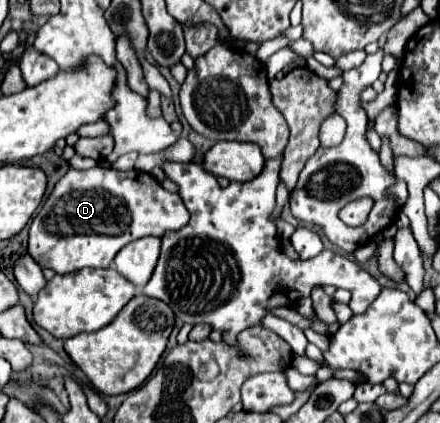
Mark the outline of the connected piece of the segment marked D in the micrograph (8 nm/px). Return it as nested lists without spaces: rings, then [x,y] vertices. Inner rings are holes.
[[[93,167],[93,169],[87,169],[87,171],[67,171],[65,177],[59,179],[59,183],[55,185],[55,189],[51,191],[51,195],[47,197],[47,201],[43,203],[43,207],[39,209],[39,213],[35,215],[35,219],[31,221],[31,227],[29,227],[29,255],[41,265],[41,267],[49,267],[57,273],[73,273],[73,271],[79,271],[79,269],[85,269],[85,267],[109,267],[113,257],[119,253],[121,247],[125,247],[127,243],[135,241],[135,239],[141,239],[141,237],[147,237],[147,235],[153,235],[153,237],[161,237],[163,233],[167,231],[179,231],[181,227],[185,227],[189,221],[189,211],[185,209],[181,197],[177,193],[169,193],[165,191],[149,173],[143,173],[143,171],[117,171],[113,167]]]

